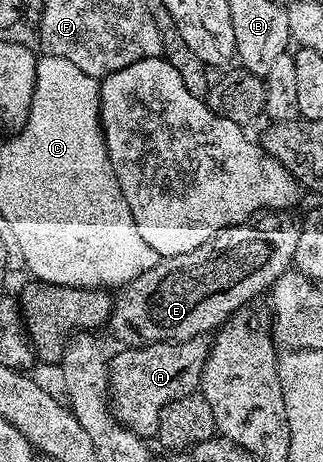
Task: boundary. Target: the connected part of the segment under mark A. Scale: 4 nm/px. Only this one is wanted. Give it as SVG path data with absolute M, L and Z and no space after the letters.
M196 337L188 338L185 342L152 342L148 346L119 349L110 367L110 389L112 409L123 426L147 440L157 435L160 412L163 408L172 400L180 400L185 394L193 394L199 389L208 353L207 343L202 341L201 337Z

